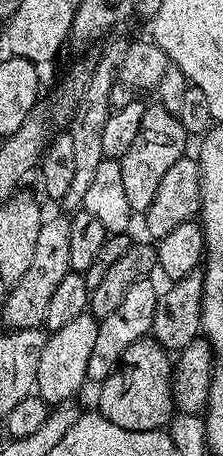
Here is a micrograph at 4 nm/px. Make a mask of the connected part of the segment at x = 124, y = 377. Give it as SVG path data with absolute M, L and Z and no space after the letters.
M145 337L134 341L110 377L99 384L98 410L114 425L131 431L158 431L167 428L174 416L172 401L172 369L174 359L157 339Z

